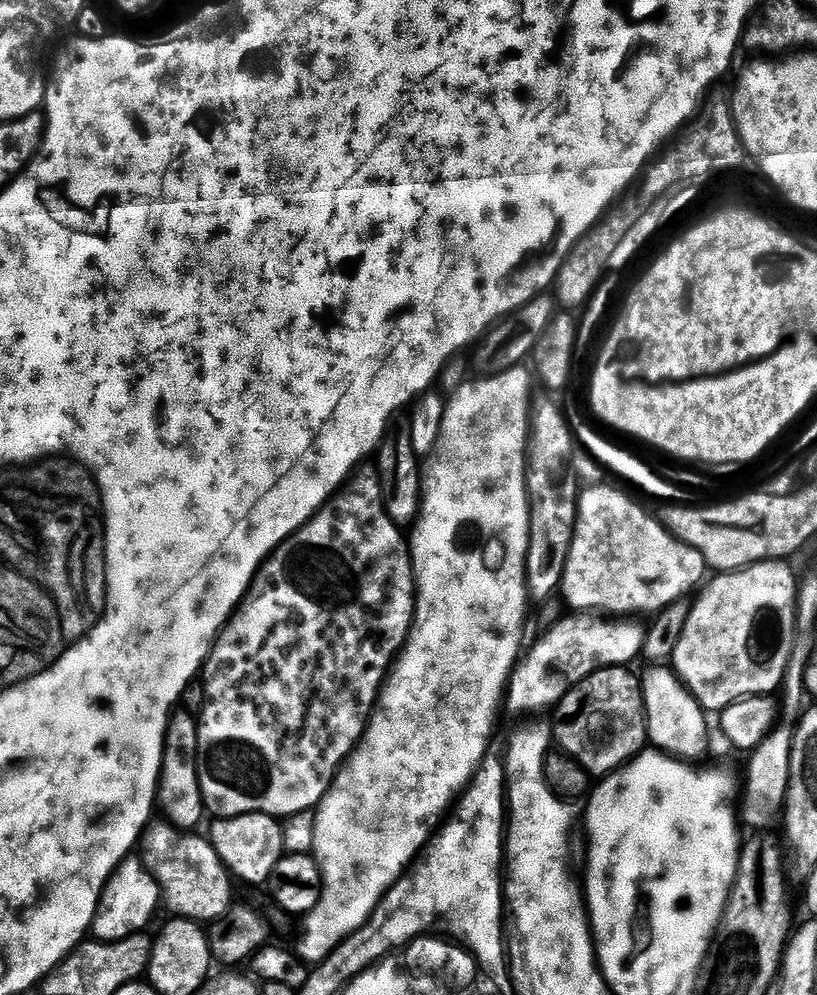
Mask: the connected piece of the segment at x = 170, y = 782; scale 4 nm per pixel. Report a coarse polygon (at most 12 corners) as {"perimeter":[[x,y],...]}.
{"perimeter":[[168,722],[158,808],[181,830],[206,817],[198,724]]}

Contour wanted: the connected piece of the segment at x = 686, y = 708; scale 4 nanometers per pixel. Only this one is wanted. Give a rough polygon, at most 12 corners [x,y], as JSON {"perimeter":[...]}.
{"perimeter":[[668,666],[642,672],[653,749],[685,762],[708,752],[708,720]]}

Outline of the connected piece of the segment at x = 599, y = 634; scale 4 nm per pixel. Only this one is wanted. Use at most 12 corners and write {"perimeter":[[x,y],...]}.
{"perimeter":[[568,614],[512,671],[506,708],[555,709],[599,668],[628,666],[646,628]]}

